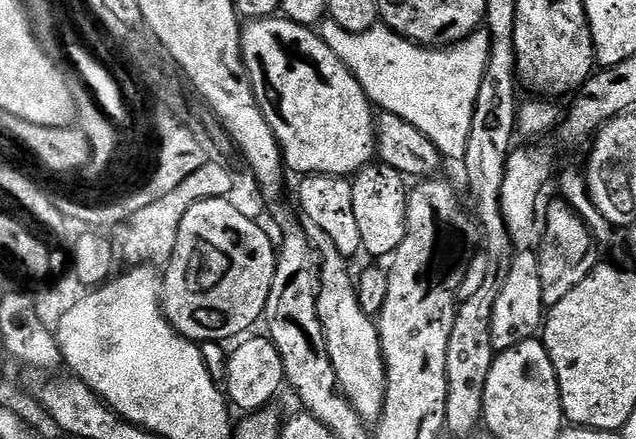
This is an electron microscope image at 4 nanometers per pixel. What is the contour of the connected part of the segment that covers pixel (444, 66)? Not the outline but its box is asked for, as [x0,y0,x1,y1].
[319,20,491,159]

